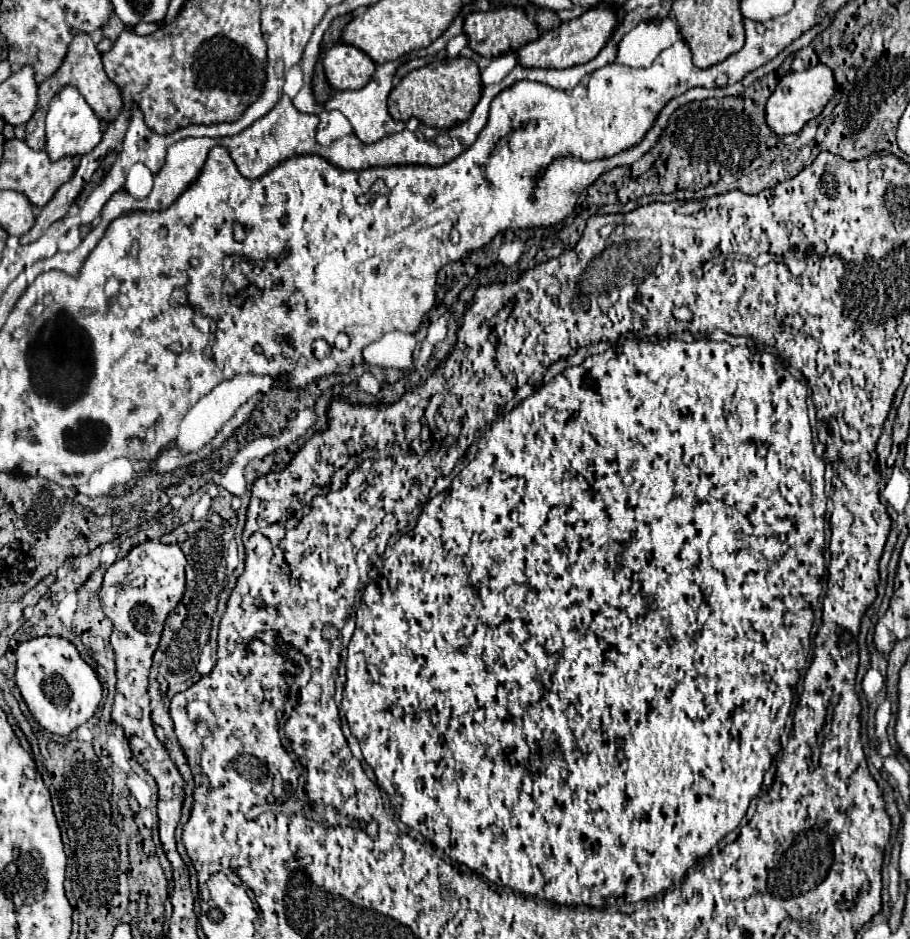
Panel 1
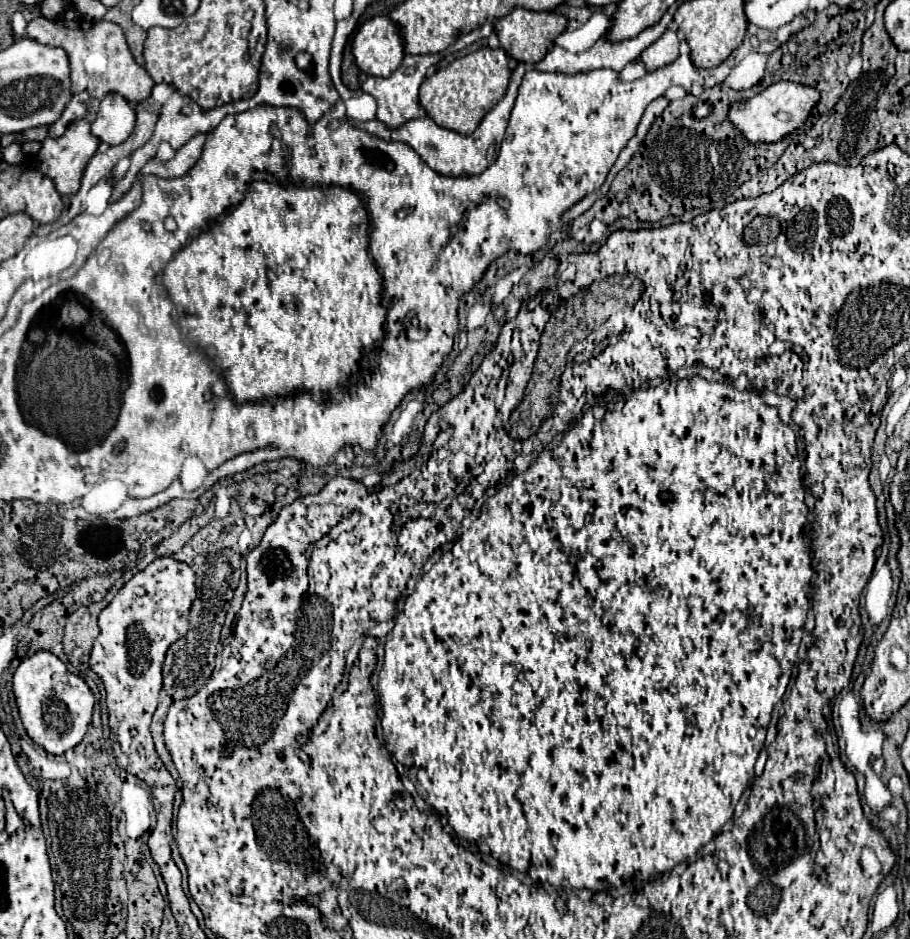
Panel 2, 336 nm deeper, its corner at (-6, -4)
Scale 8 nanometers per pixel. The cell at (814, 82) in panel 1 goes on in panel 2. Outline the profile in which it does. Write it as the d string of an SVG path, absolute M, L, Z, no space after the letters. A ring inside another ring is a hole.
M779 81L779 83L769 85L767 89L763 89L751 99L733 103L729 107L727 117L733 123L733 127L751 143L775 143L775 141L781 141L785 135L793 133L795 129L799 129L809 117L817 101L819 101L817 89L791 83L791 81Z

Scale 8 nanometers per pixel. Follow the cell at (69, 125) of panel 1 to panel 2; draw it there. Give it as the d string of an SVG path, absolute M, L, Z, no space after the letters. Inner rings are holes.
M109 93L101 101L91 133L107 145L119 145L133 133L133 125L135 109L131 107L131 103L119 93Z

